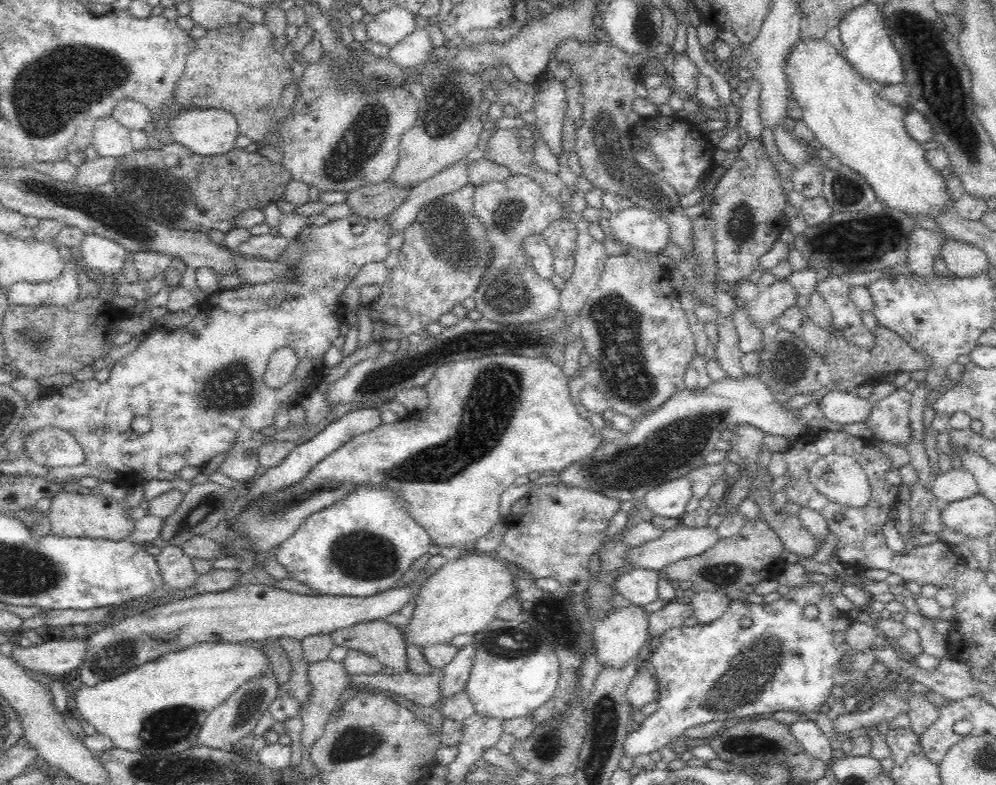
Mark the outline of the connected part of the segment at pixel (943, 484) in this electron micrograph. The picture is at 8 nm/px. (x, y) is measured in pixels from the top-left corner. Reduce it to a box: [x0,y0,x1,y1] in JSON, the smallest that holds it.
[929,468,979,503]

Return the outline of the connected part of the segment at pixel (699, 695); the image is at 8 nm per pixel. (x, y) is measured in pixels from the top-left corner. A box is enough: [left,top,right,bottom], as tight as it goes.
[623,576,877,758]

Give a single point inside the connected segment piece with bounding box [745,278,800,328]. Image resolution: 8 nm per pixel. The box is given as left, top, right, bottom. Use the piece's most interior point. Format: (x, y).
(774, 299)

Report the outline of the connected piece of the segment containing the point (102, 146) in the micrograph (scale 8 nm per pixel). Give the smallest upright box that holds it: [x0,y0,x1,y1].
[91,118,132,156]

